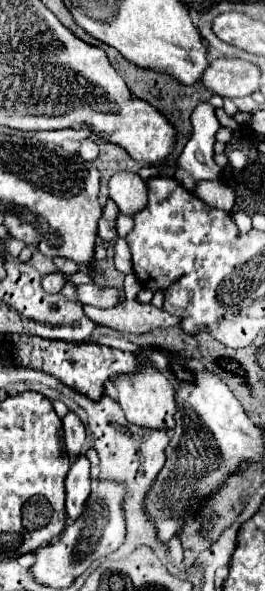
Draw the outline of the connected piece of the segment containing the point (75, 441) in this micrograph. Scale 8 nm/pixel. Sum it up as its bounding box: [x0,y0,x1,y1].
[62,411,86,459]

